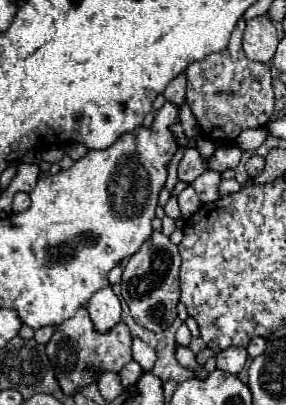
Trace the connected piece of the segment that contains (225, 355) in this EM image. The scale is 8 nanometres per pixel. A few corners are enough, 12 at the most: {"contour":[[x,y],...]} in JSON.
{"contour":[[245,348],[217,354],[217,368],[239,374],[247,360]]}

